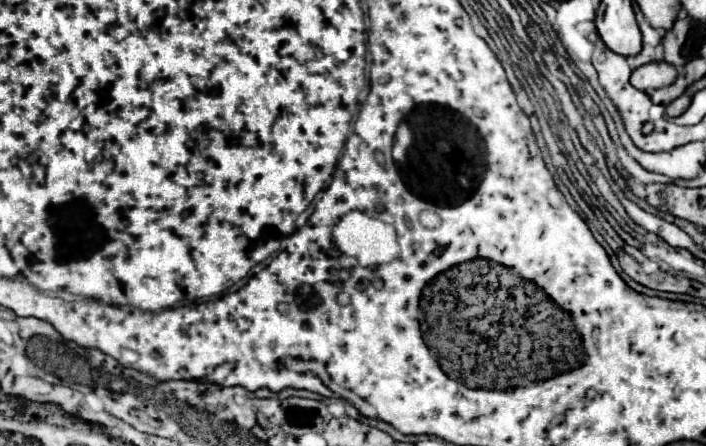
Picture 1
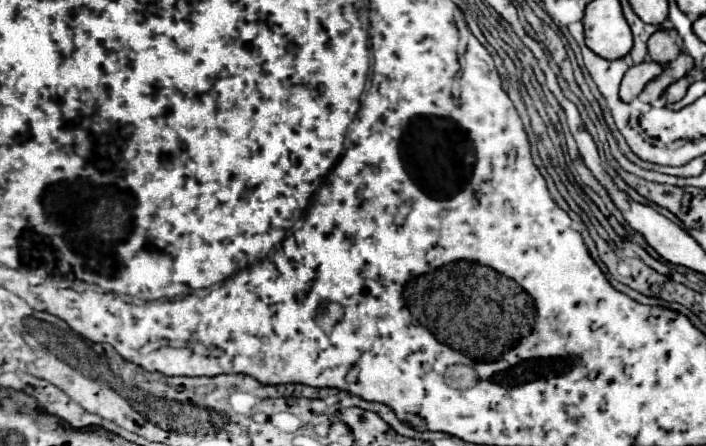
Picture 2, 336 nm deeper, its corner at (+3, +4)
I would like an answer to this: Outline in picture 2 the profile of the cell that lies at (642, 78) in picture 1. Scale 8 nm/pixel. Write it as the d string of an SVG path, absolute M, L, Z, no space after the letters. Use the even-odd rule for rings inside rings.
M642 62L642 64L634 64L632 68L628 68L628 72L622 78L620 84L620 98L624 102L632 102L634 98L638 98L638 94L642 92L642 88L654 80L656 76L662 74L662 66L656 62Z

